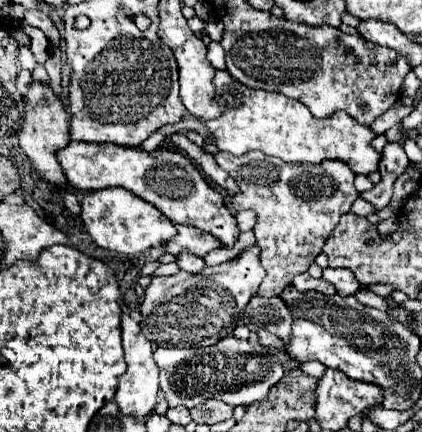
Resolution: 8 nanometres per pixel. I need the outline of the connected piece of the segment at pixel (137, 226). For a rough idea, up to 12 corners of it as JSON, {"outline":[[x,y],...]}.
{"outline":[[125,188],[87,192],[97,246],[139,254],[175,236],[167,216]]}

